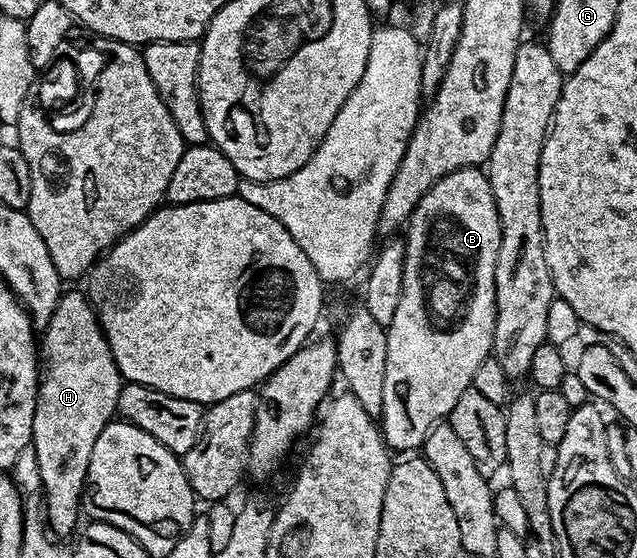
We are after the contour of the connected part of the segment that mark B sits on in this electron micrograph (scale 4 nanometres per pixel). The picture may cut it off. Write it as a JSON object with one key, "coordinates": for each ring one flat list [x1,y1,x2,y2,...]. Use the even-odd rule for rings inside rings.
{"coordinates":[[481,167,461,168,436,182,420,198,420,202,412,210,410,221,404,229,404,243,406,257,404,258,404,274,400,302,396,306,396,314,392,314,392,322,386,328,386,341,388,342,388,362,384,374,384,406,380,417,380,431,387,448,398,454,410,454,421,449,426,436,433,430,434,425,443,423,449,417,452,406,471,388,477,368,491,355,494,347,494,323,496,322,496,254,500,250,500,218,496,210,496,198,492,198,490,177]]}

